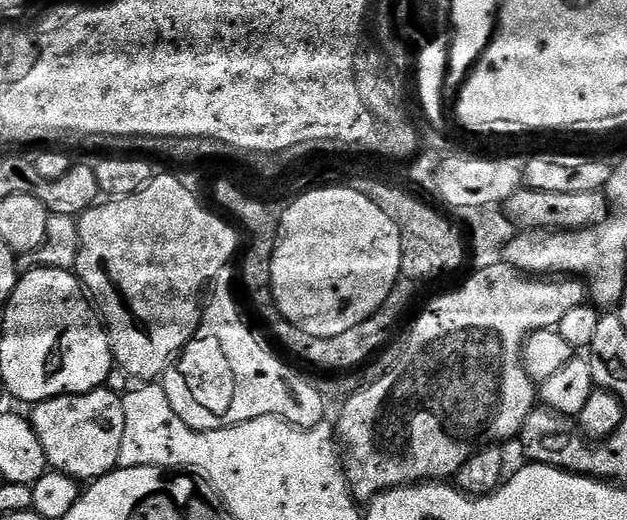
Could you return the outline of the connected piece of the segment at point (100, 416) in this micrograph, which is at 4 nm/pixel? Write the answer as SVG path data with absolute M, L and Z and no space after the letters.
M103 385L83 395L61 395L33 404L30 424L44 447L47 464L61 475L93 481L118 467L120 441L124 441L124 405L122 395L108 388Z

